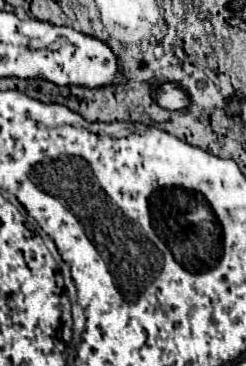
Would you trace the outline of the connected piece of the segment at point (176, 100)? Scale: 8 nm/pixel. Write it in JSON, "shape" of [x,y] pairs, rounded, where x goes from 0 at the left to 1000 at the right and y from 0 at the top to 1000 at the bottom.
{"shape":[[[650,230],[642,246],[626,251],[626,268],[675,301],[732,301],[732,295],[756,295],[772,284],[756,251],[732,235],[659,235]]]}

